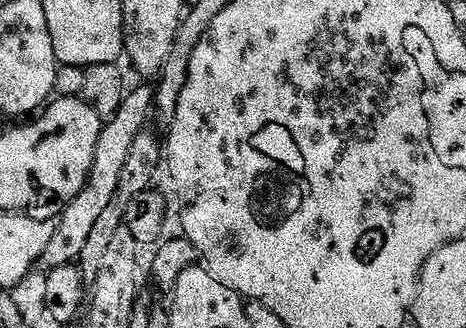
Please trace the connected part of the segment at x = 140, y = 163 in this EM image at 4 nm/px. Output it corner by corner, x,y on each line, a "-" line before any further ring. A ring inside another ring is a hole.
145,130
138,134
134,139
134,144
130,146
130,154
124,169
122,169
121,181
118,182
118,188
114,193
114,198
103,208
103,213
99,215
98,222
91,228
90,238
86,241
78,259
78,267
84,276
85,285
91,286
96,283
98,270
102,270
102,262
106,255
106,250
110,246
114,234
125,227
124,211
134,202
134,198
139,192
149,191
153,187
152,179
156,176
156,171
162,168
162,140
155,136
151,130

